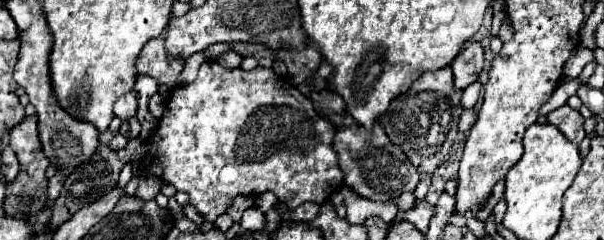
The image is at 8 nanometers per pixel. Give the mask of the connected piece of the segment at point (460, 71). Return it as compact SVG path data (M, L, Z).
M470 42L468 48L464 48L460 56L454 58L452 62L454 88L456 90L468 88L472 82L478 80L482 68L484 68L484 50L480 48L478 42Z

